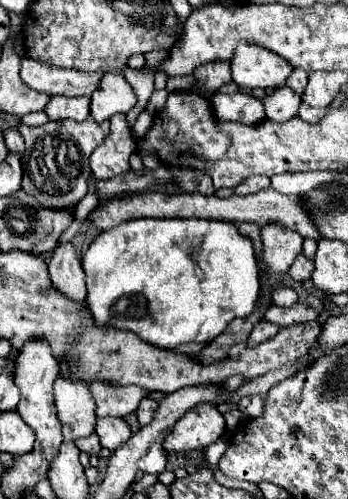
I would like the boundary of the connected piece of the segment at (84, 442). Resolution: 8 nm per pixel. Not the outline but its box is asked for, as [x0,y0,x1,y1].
[76,433,100,455]

